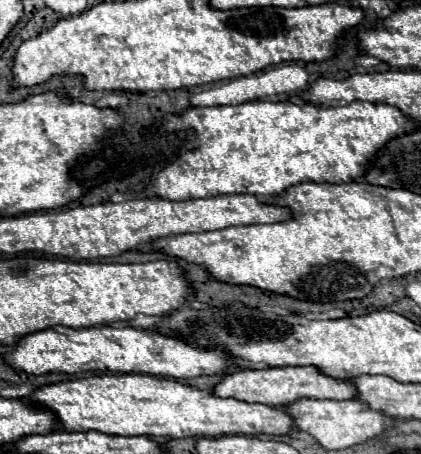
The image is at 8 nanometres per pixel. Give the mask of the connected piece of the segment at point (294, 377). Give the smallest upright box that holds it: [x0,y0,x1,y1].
[214,366,356,406]

